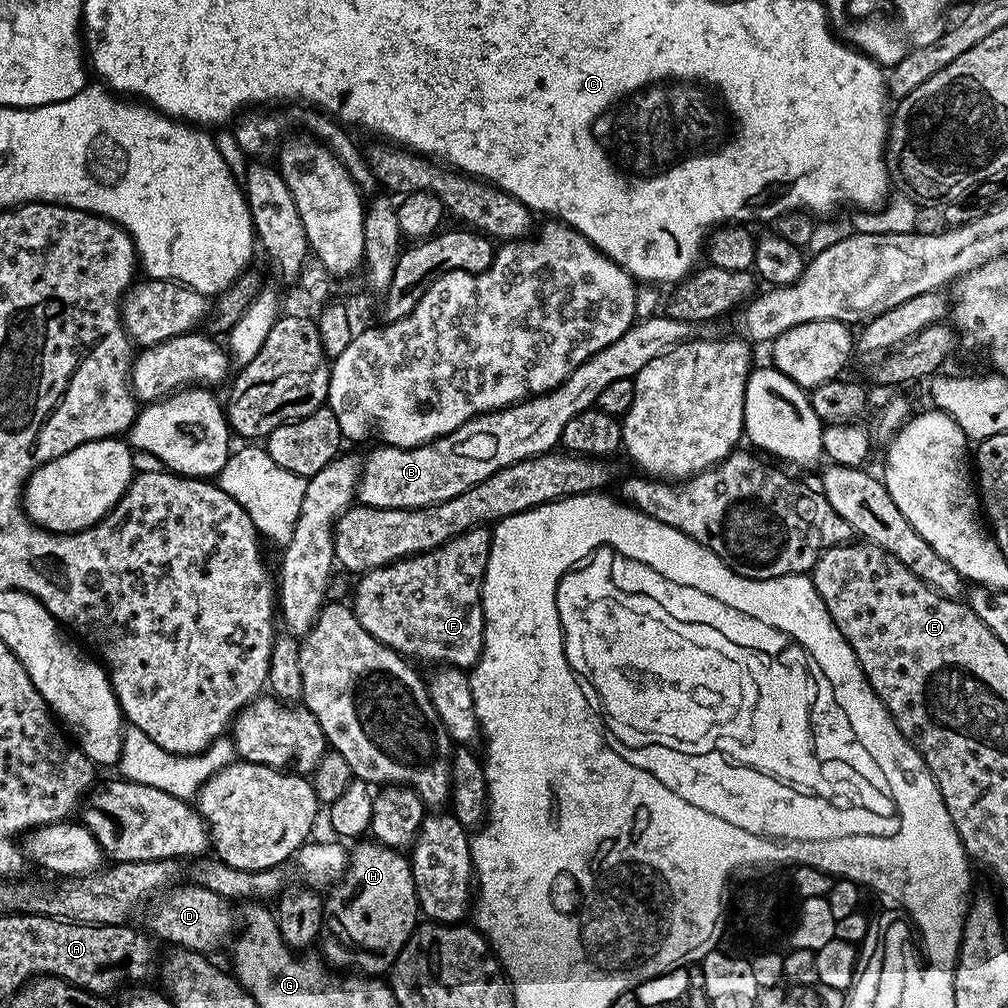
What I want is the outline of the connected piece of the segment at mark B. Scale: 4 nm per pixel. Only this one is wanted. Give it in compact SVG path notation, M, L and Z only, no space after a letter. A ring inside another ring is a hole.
M655 314L648 320L637 319L622 338L595 352L551 392L527 397L496 412L484 412L458 426L458 430L428 444L419 444L417 448L379 446L368 457L363 457L359 503L375 508L425 508L470 490L470 486L514 462L553 451L560 444L566 422L570 422L574 414L582 414L582 410L593 407L610 382L635 378L646 362L654 362L662 353L693 339L696 331L697 325L667 314Z

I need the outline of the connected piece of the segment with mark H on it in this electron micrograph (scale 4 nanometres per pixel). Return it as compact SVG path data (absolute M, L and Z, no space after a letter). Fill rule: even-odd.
M367 843L360 844L356 849L351 849L348 852L348 866L344 870L344 875L331 889L330 895L332 897L326 900L332 932L325 931L323 933L324 952L322 951L322 956L333 969L348 968L344 970L351 970L356 974L376 978L391 969L402 950L402 946L406 946L406 942L416 931L422 913L418 894L414 890L414 874L409 857L403 851L387 848L384 844Z

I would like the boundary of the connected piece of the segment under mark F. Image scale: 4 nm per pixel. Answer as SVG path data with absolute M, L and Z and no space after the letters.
M487 527L471 528L447 540L441 548L422 552L419 556L407 556L363 573L357 579L360 581L356 584L356 597L350 600L358 622L362 622L362 630L413 661L425 660L431 666L471 669L480 661L480 651L484 649L482 586L491 545L492 533Z

